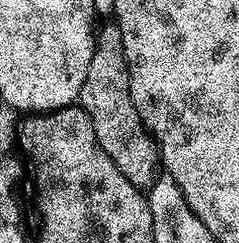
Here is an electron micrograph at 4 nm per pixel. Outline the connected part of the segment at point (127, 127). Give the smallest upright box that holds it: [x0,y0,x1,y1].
[80,23,160,191]

